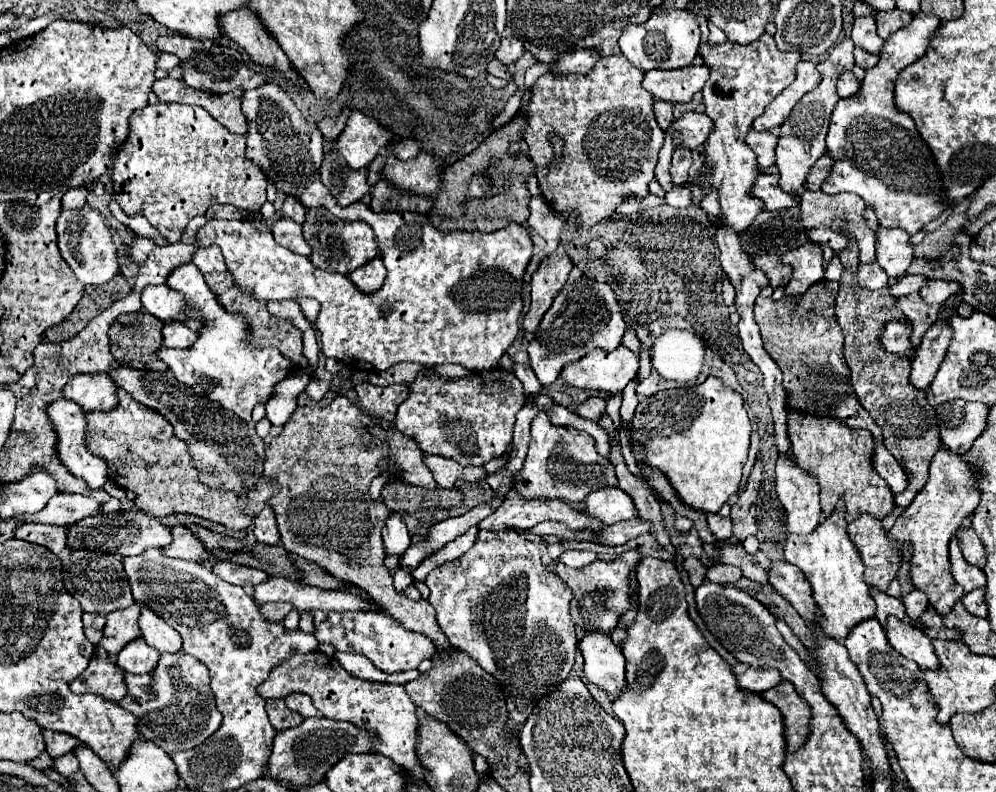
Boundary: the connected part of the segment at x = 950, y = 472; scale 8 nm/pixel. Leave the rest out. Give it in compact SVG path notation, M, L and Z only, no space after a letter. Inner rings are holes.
M940 448L930 464L930 476L926 486L918 492L906 512L896 520L894 528L886 532L890 540L896 542L898 548L904 544L912 546L910 554L910 580L916 590L922 590L928 596L930 606L944 616L952 610L952 604L962 598L964 590L954 584L950 576L950 560L948 560L948 544L954 532L962 526L962 520L974 512L980 502L980 492L972 486L974 472L968 464L946 448Z

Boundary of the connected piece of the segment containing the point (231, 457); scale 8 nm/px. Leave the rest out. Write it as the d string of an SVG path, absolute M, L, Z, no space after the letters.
M116 368L108 372L118 388L126 390L134 400L160 412L174 428L174 436L188 444L192 452L192 464L198 470L198 480L212 490L236 492L236 496L246 496L262 476L264 464L264 442L254 430L254 422L240 420L236 414L220 408L204 396L196 396L192 388L174 380L172 372L148 372L134 368Z

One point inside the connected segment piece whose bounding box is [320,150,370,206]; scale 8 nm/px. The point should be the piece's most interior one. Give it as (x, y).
(347, 186)

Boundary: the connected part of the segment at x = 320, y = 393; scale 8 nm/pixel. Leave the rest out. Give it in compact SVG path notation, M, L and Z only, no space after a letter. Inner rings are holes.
M312 378L310 380L310 384L306 386L306 394L314 400L314 402L320 402L322 398L324 398L324 394L330 390L330 382L324 382L324 380L316 380L316 378Z

